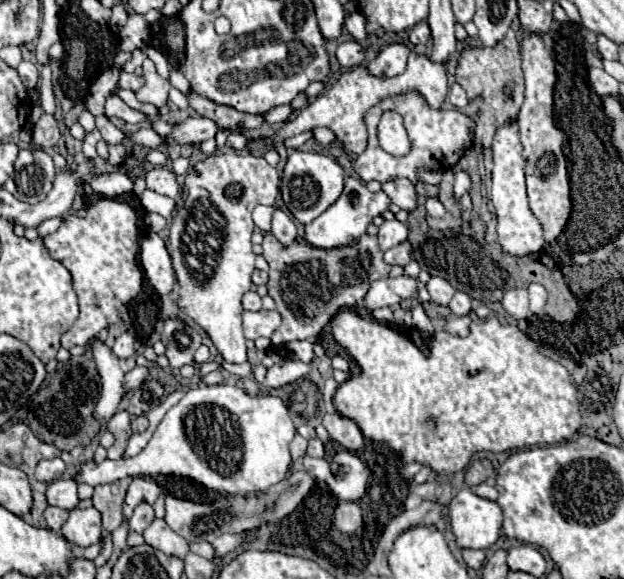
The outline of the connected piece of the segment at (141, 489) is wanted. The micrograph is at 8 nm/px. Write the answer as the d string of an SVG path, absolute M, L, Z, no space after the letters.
M134 477L132 483L130 483L130 489L128 489L128 495L126 495L126 501L124 501L124 519L128 521L134 507L138 503L150 503L154 505L154 501L158 499L160 495L160 487L156 485L156 481L152 479L144 479L144 477Z

